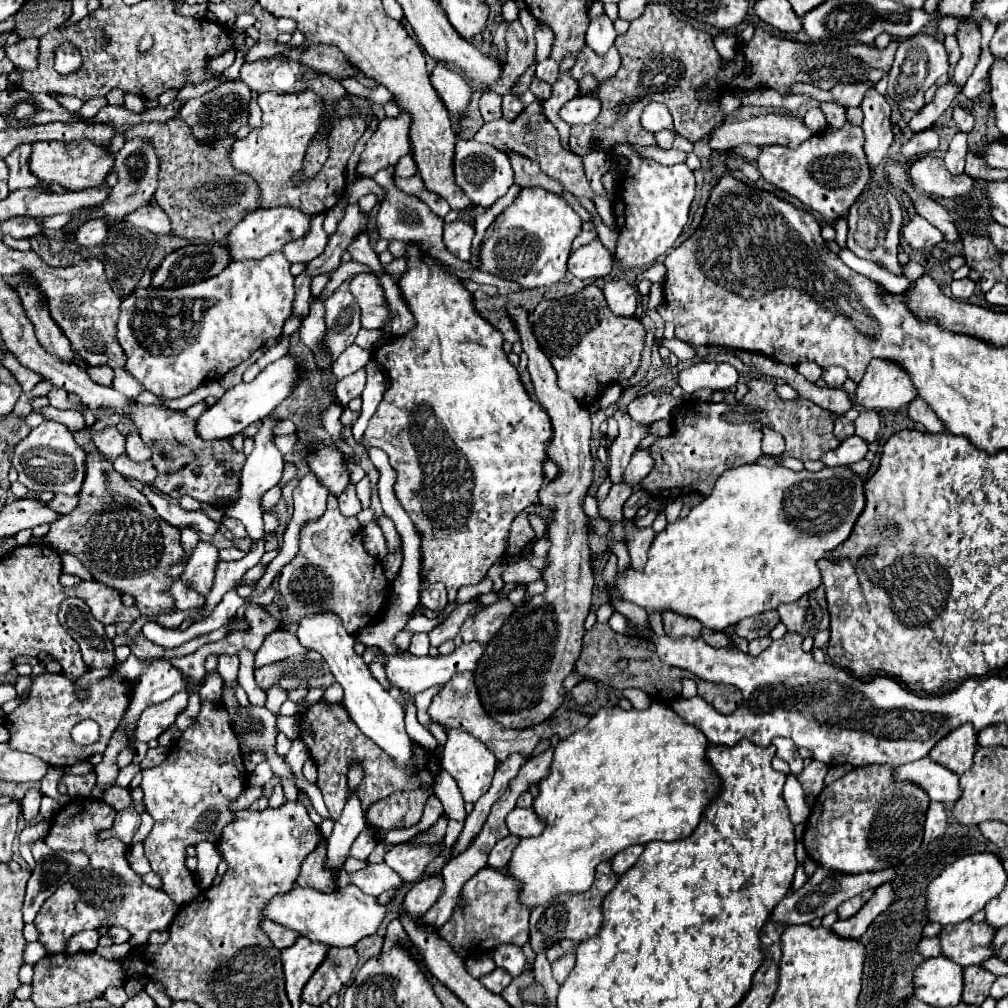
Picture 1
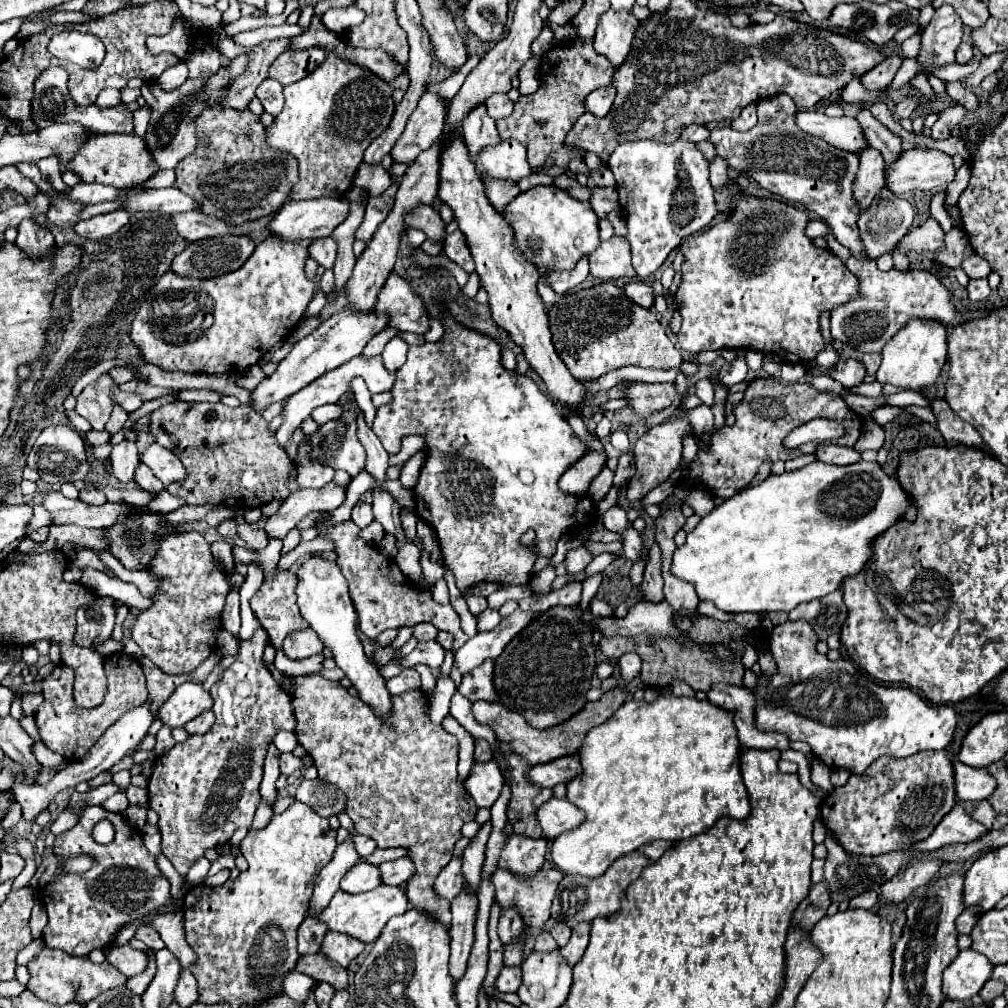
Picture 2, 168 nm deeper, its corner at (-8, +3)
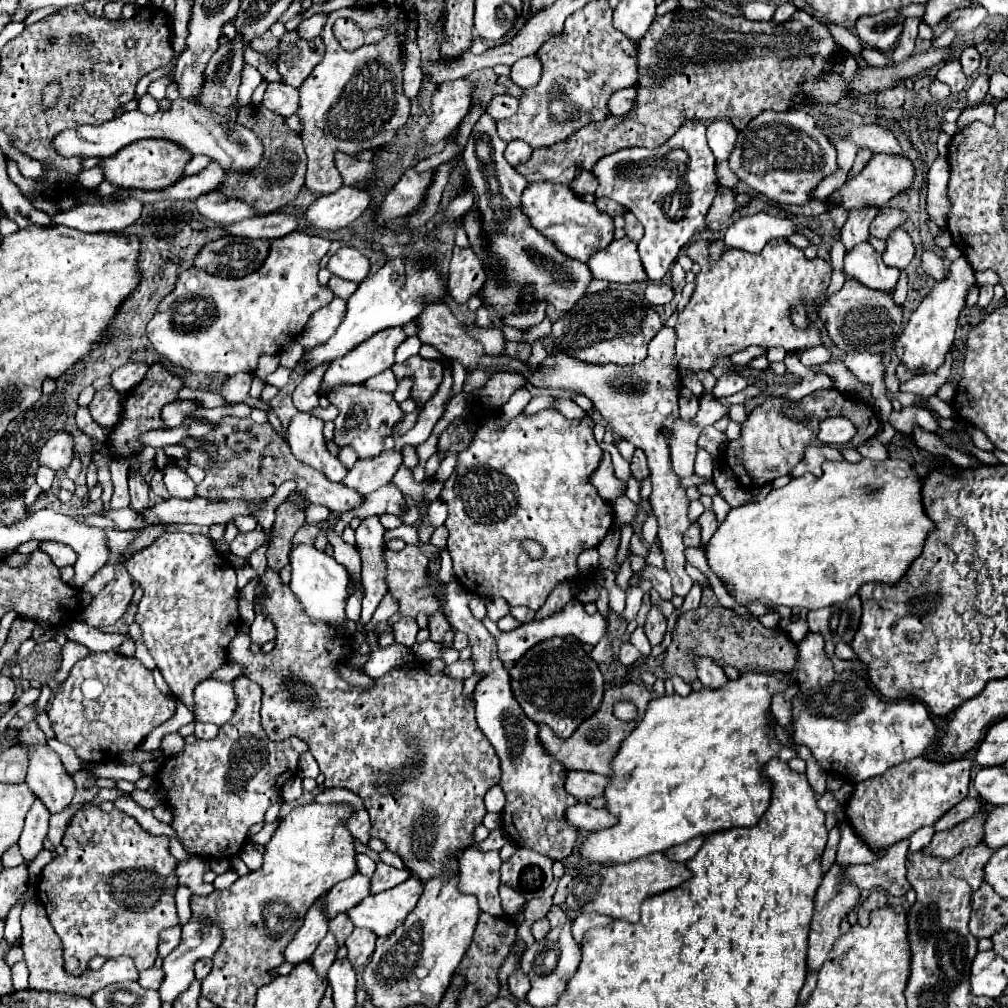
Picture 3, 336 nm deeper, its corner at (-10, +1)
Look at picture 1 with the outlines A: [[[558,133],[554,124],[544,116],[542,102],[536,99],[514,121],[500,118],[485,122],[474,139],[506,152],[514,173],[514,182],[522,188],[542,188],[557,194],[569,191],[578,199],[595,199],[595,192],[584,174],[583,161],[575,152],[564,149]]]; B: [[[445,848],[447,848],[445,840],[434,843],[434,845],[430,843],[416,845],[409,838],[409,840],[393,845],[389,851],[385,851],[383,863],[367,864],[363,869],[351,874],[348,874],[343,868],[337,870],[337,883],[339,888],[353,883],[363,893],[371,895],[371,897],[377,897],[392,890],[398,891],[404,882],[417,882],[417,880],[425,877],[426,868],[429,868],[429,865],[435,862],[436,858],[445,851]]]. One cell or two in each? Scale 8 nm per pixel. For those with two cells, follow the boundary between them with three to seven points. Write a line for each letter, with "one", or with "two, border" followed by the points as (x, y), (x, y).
A: two, border (506, 152), (514, 150), (519, 154), (532, 158), (545, 174), (561, 185), (563, 190)
B: two, border (383, 862), (394, 871), (405, 881)

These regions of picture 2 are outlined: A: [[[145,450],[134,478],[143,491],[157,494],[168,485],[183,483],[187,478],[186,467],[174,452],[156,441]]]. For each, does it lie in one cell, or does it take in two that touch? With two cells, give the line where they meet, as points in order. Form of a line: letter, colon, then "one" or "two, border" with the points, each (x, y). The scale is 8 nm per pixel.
A: two, border (141, 463), (143, 462), (149, 467), (153, 475), (164, 487)

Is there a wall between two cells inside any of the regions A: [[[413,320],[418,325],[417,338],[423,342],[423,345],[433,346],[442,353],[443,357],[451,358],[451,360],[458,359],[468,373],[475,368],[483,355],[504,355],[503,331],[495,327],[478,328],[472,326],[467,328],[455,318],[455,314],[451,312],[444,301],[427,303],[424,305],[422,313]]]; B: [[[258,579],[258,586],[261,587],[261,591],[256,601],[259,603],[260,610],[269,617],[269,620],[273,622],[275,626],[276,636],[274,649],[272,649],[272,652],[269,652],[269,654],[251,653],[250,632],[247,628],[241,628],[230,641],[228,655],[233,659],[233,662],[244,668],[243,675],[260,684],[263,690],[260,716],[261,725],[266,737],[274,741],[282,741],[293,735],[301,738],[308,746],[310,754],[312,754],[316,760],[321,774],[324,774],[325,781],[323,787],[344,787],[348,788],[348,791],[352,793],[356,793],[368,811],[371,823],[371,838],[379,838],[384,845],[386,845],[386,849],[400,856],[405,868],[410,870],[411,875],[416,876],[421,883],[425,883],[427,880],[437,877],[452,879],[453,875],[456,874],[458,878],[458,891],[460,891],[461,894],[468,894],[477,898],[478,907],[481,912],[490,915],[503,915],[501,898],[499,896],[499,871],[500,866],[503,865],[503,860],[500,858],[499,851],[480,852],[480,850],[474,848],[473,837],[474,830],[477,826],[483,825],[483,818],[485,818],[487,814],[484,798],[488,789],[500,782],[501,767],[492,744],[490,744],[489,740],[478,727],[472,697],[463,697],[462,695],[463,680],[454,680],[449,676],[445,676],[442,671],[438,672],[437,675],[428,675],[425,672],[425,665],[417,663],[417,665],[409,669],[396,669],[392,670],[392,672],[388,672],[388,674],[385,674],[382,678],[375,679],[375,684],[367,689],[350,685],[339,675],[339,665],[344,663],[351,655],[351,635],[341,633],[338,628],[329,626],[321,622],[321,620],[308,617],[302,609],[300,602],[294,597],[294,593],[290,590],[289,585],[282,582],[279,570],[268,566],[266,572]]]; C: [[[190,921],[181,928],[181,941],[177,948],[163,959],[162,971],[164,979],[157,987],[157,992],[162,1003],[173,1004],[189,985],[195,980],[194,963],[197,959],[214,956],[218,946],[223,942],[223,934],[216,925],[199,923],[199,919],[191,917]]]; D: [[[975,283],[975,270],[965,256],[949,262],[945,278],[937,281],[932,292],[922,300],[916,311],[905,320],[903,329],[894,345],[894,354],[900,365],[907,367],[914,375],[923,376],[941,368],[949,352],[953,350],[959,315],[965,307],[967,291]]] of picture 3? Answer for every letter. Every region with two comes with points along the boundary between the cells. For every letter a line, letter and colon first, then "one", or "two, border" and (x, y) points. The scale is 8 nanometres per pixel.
A: one
B: two, border (473, 845), (466, 847), (456, 857), (458, 862), (456, 873)
C: one
D: one

